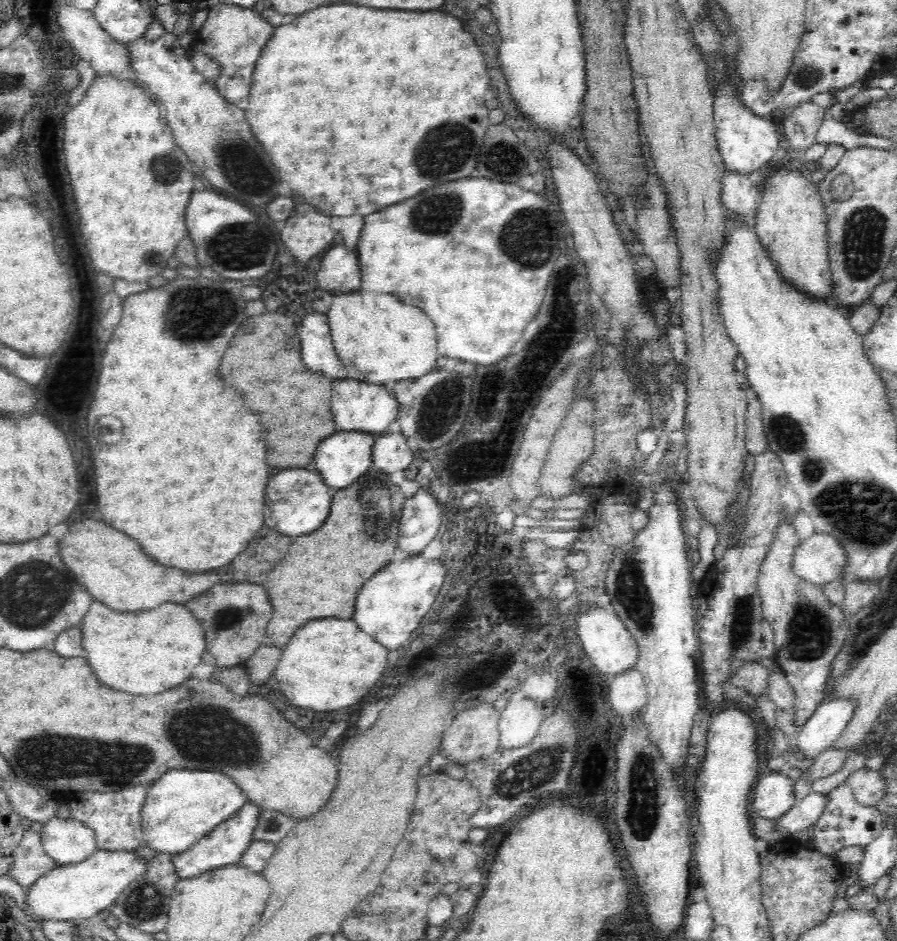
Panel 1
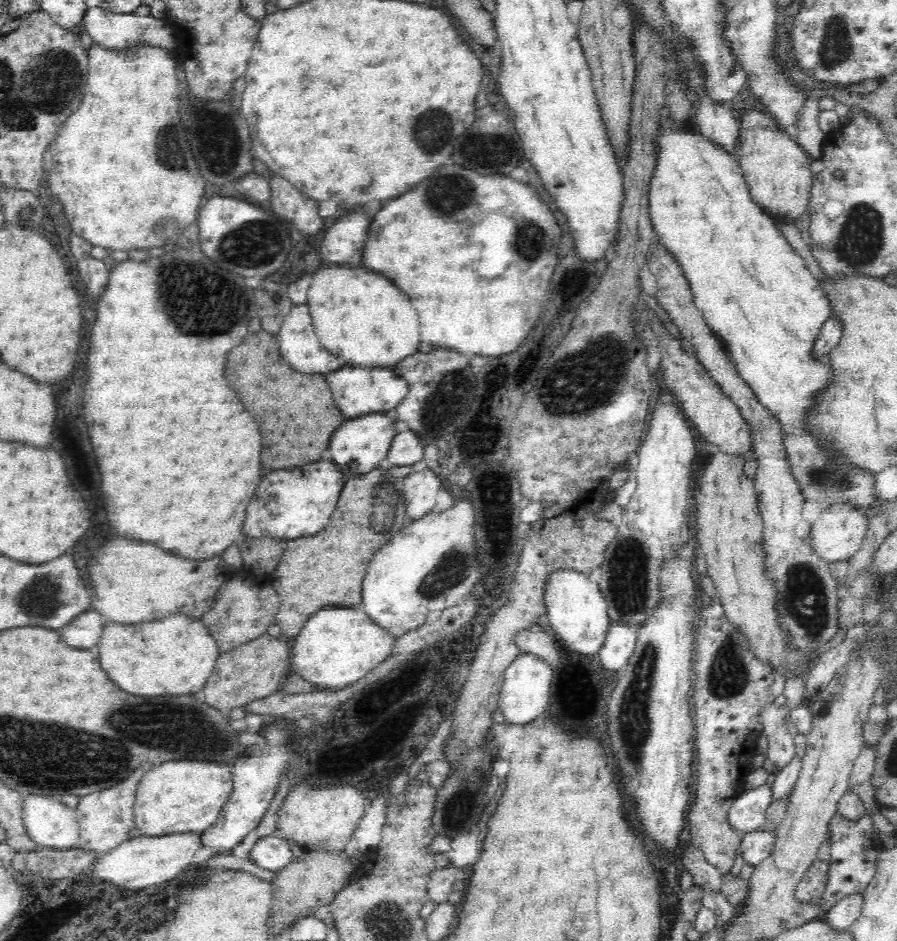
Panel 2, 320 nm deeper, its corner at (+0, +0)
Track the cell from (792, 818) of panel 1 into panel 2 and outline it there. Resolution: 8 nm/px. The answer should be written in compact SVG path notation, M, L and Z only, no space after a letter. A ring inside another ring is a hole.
M764 828L741 834L741 855L746 864L758 866L776 846L775 831Z

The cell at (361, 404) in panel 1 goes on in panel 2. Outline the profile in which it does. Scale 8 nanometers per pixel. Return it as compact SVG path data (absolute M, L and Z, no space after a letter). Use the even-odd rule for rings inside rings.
M345 365L342 370L332 372L326 376L328 386L332 390L332 396L336 400L336 406L344 414L344 418L358 418L358 416L384 413L393 414L406 393L408 392L407 383L403 378L396 376L392 368L352 368Z

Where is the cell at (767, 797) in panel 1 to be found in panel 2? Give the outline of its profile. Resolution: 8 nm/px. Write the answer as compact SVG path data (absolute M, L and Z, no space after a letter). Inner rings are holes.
M768 784L745 790L734 799L732 808L728 810L728 819L732 827L740 834L762 828L766 810L772 801L772 786Z

